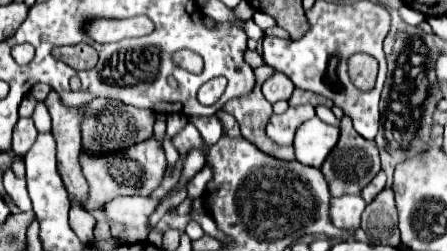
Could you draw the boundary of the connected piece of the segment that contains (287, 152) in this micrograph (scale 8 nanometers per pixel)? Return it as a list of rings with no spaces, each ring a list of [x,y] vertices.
[[[261,66],[261,68],[255,68],[255,88],[249,96],[241,96],[237,100],[231,100],[225,104],[225,112],[233,114],[235,120],[239,122],[241,126],[241,134],[253,142],[259,150],[263,150],[265,154],[269,156],[275,156],[275,158],[281,158],[281,160],[295,160],[295,152],[293,152],[293,146],[277,146],[273,140],[267,138],[265,134],[265,126],[273,114],[271,110],[271,104],[265,100],[265,96],[261,94],[261,86],[263,82],[273,76],[275,70],[273,66]]]

